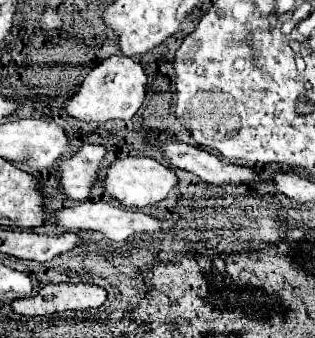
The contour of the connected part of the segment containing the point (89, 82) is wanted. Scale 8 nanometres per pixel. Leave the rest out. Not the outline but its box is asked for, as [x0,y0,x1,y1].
[64,56,146,122]

